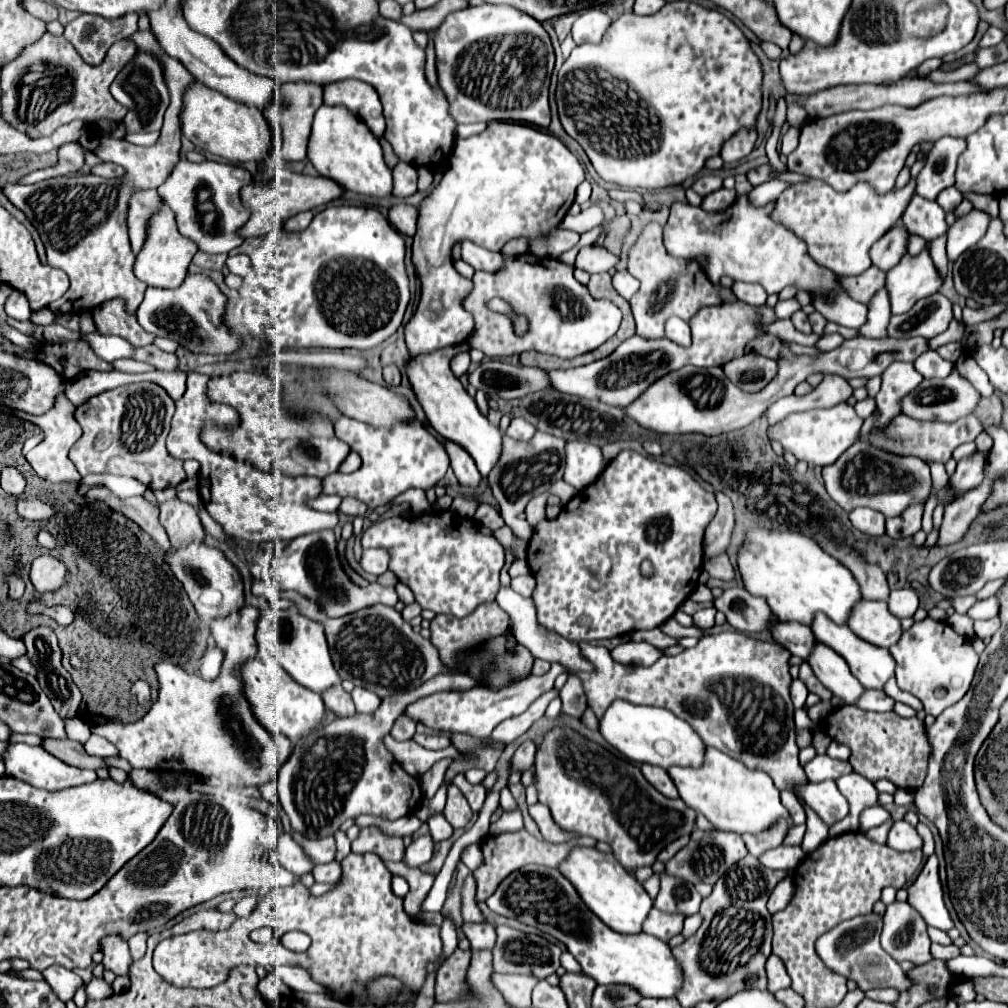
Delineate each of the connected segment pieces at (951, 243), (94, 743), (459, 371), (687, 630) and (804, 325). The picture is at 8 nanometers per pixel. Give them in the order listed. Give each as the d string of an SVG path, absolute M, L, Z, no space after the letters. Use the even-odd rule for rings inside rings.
M973 208L969 214L957 218L947 231L946 251L950 262L955 262L965 250L975 246L987 232L991 216Z
M91 734L91 738L83 744L83 748L85 748L87 754L99 756L99 758L103 758L103 756L115 756L117 754L117 748L111 742L107 742L107 738L101 738L97 734Z
M467 350L467 352L459 352L455 358L451 358L451 370L453 370L453 374L455 374L457 378L463 376L463 374L469 370L469 364L471 364L469 350Z
M672 617L663 623L660 628L663 632L675 639L683 637L701 638L701 630L697 630L695 626L683 627Z
M795 312L793 316L791 316L791 320L793 320L793 324L795 324L795 328L799 330L799 332L803 332L803 334L811 334L811 326L809 326L809 322L807 322L807 314L805 312Z

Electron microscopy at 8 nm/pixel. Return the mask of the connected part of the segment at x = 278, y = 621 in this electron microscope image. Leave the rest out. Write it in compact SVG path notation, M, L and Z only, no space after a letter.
M289 608L289 610L269 612L269 614L261 616L257 622L255 640L259 644L259 656L261 656L261 646L263 646L263 650L267 650L283 666L283 670L301 686L305 686L317 694L323 694L325 690L341 684L341 678L339 678L339 674L333 666L331 654L329 654L323 626L319 626L317 622L313 622L305 616L299 616L297 610Z

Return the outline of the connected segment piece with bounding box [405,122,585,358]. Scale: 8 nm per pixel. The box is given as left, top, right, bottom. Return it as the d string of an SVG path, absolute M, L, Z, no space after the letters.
M489 122L487 130L471 136L471 138L457 138L455 150L449 160L449 170L443 174L441 184L421 202L419 206L419 226L413 242L413 264L417 274L421 276L421 300L417 312L405 326L405 342L409 348L411 358L421 354L431 354L435 350L447 346L459 346L469 340L473 334L475 322L473 314L461 306L463 294L469 294L473 288L472 281L463 278L451 260L451 248L461 242L463 238L471 238L475 244L501 250L509 240L525 236L531 238L529 252L541 258L559 258L565 250L575 248L579 234L559 228L559 222L565 218L567 210L575 200L575 188L585 180L585 172L559 138L541 132L527 124L517 122Z

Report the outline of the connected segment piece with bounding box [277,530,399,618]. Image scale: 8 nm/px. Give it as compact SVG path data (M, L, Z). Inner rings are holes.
M321 530L319 534L307 534L295 538L279 556L277 574L279 574L281 590L299 592L307 600L315 602L321 608L321 612L329 618L339 618L379 602L387 606L395 606L399 602L395 586L383 586L379 582L371 582L369 588L361 588L355 582L351 582L351 578L345 574L341 566L333 530Z

